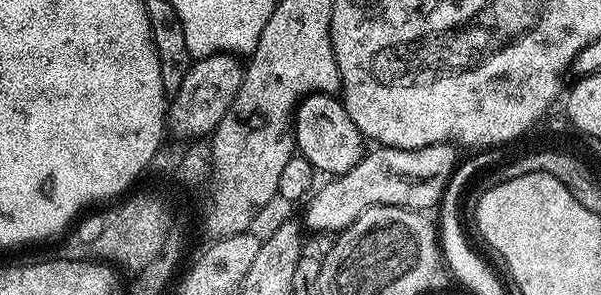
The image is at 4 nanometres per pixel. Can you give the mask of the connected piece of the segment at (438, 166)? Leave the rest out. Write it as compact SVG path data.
M452 143L432 144L422 148L377 146L372 150L374 152L366 151L361 161L347 170L345 176L332 177L325 182L329 184L322 186L321 192L319 188L312 193L308 201L307 220L315 231L333 231L333 234L339 234L347 226L351 226L351 222L355 222L359 214L380 204L414 210L436 209L459 165L458 149Z

